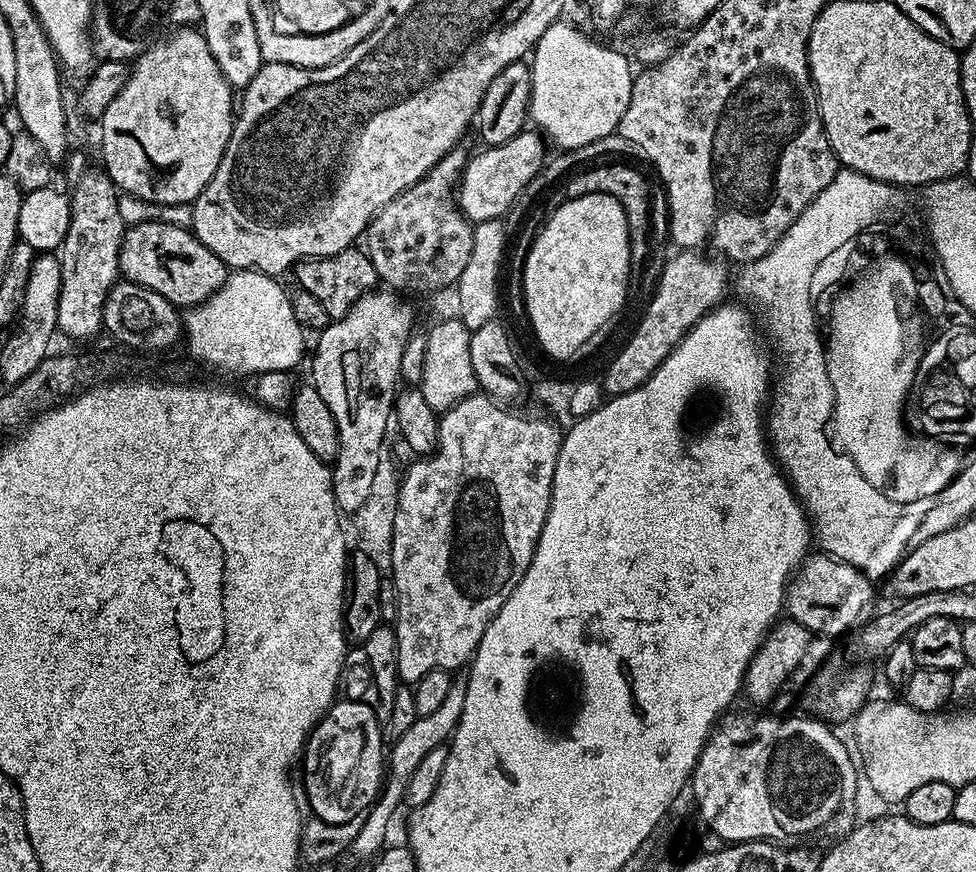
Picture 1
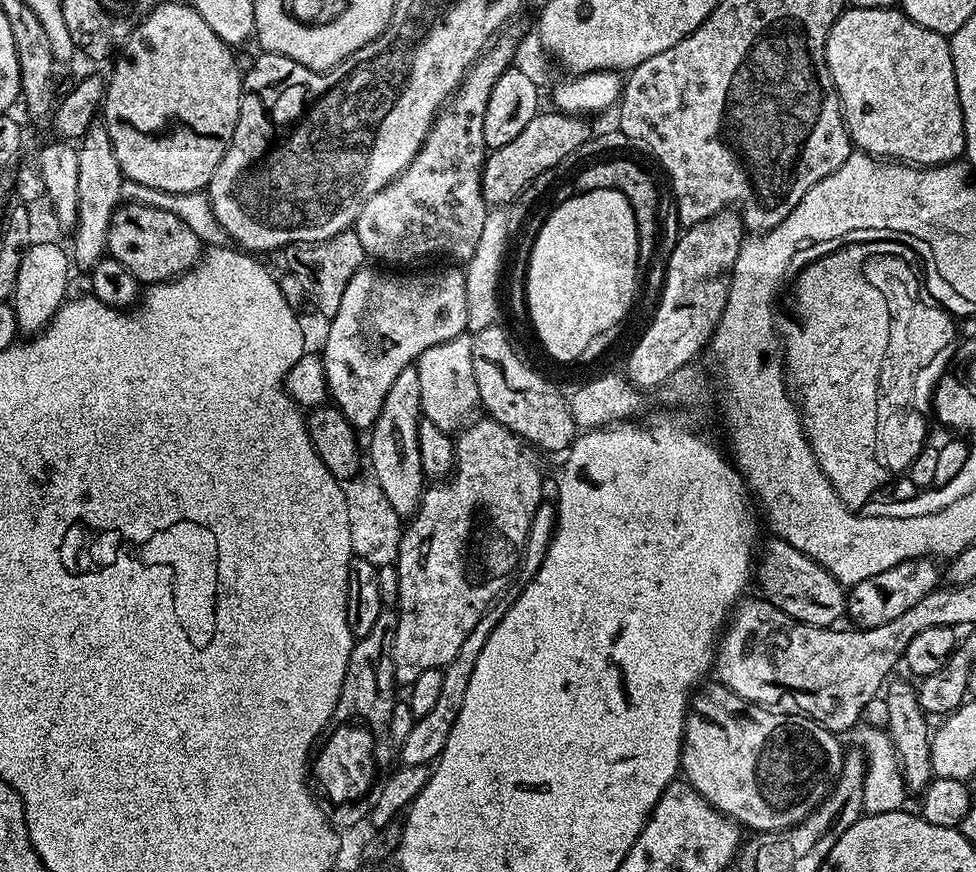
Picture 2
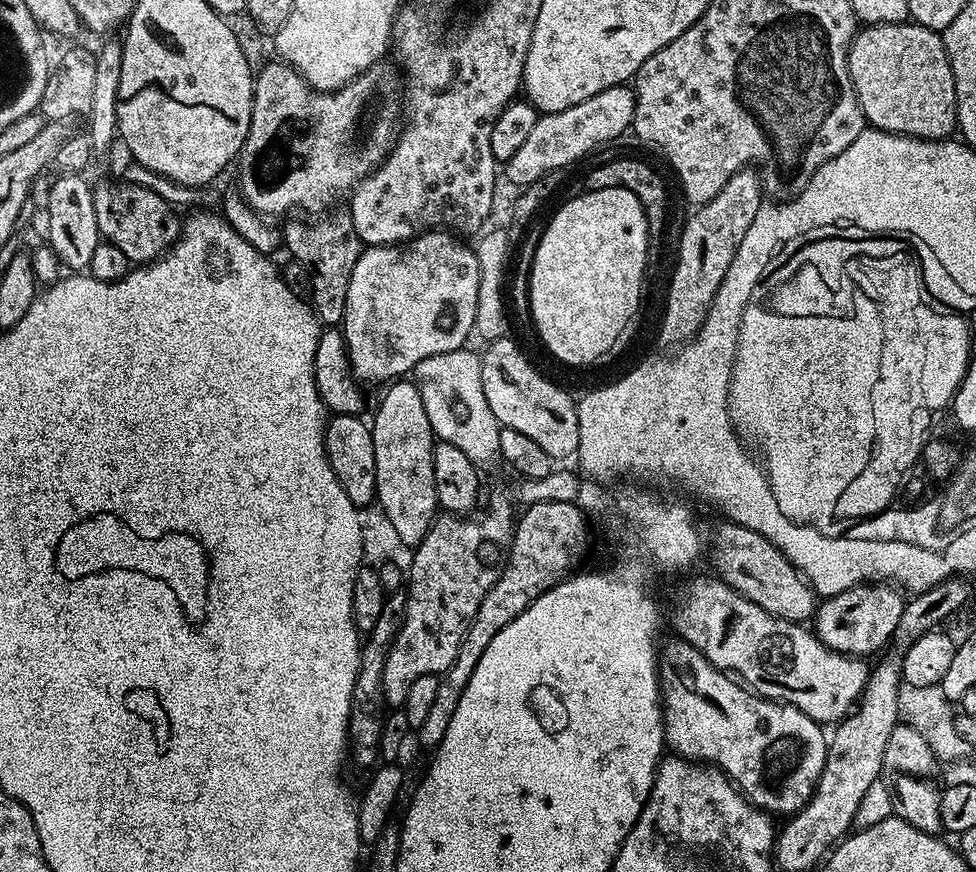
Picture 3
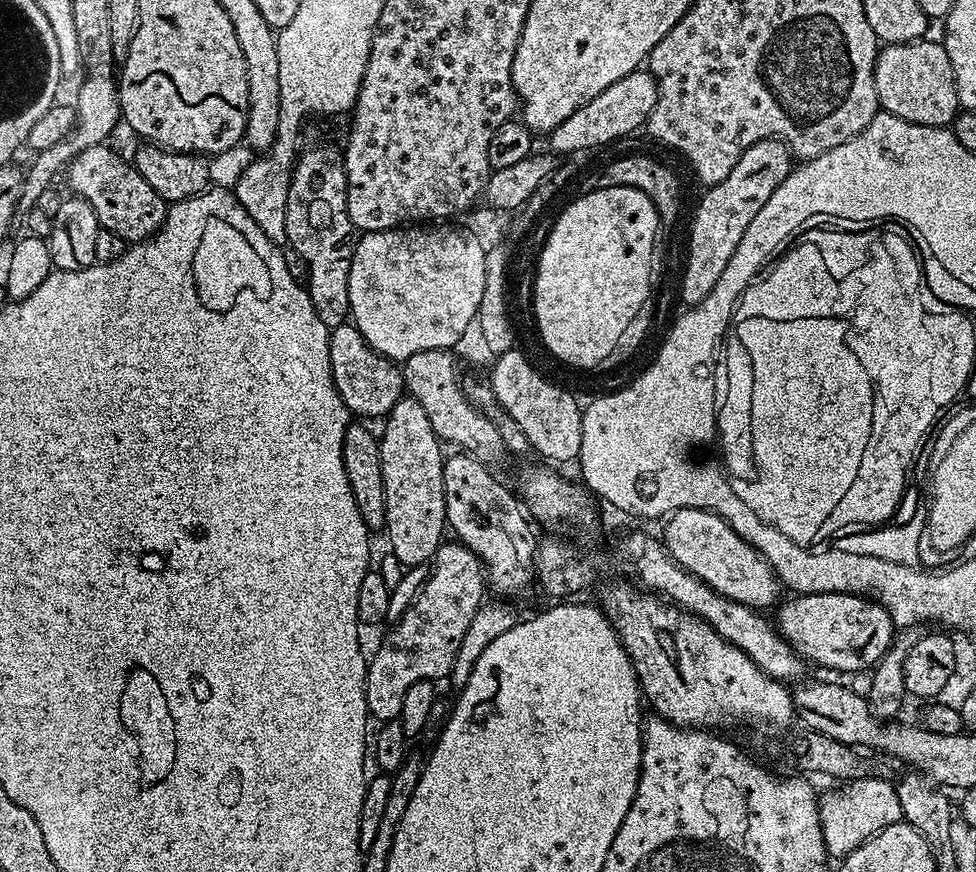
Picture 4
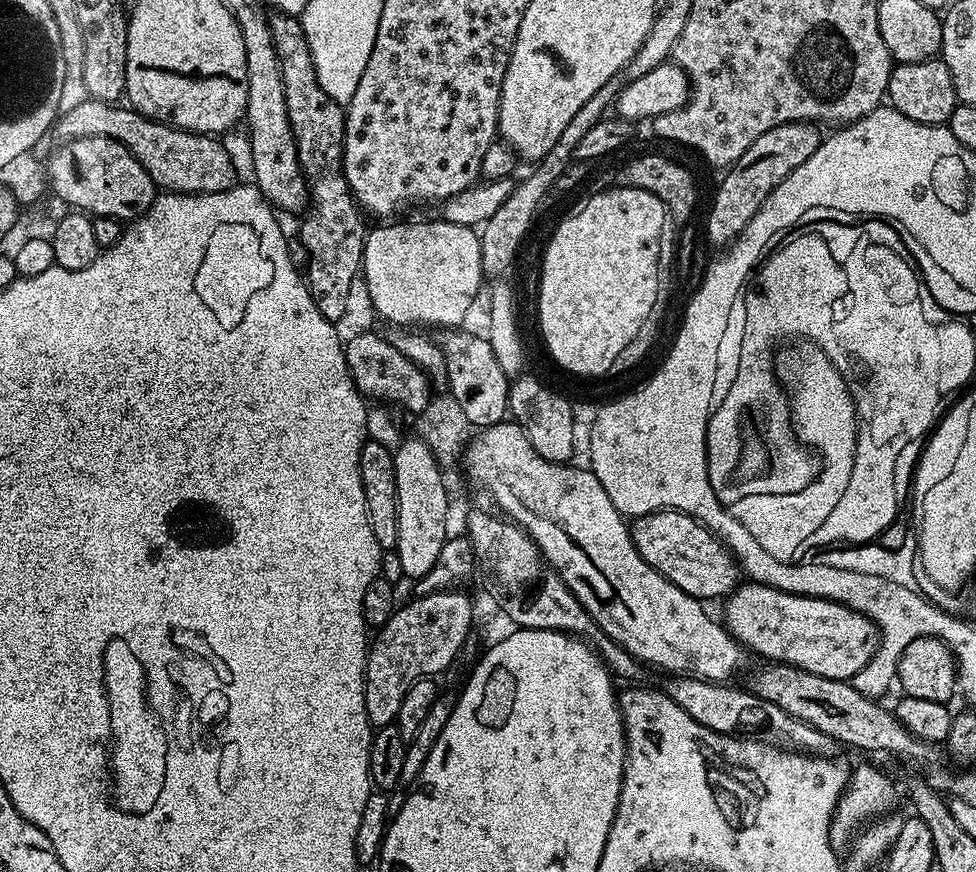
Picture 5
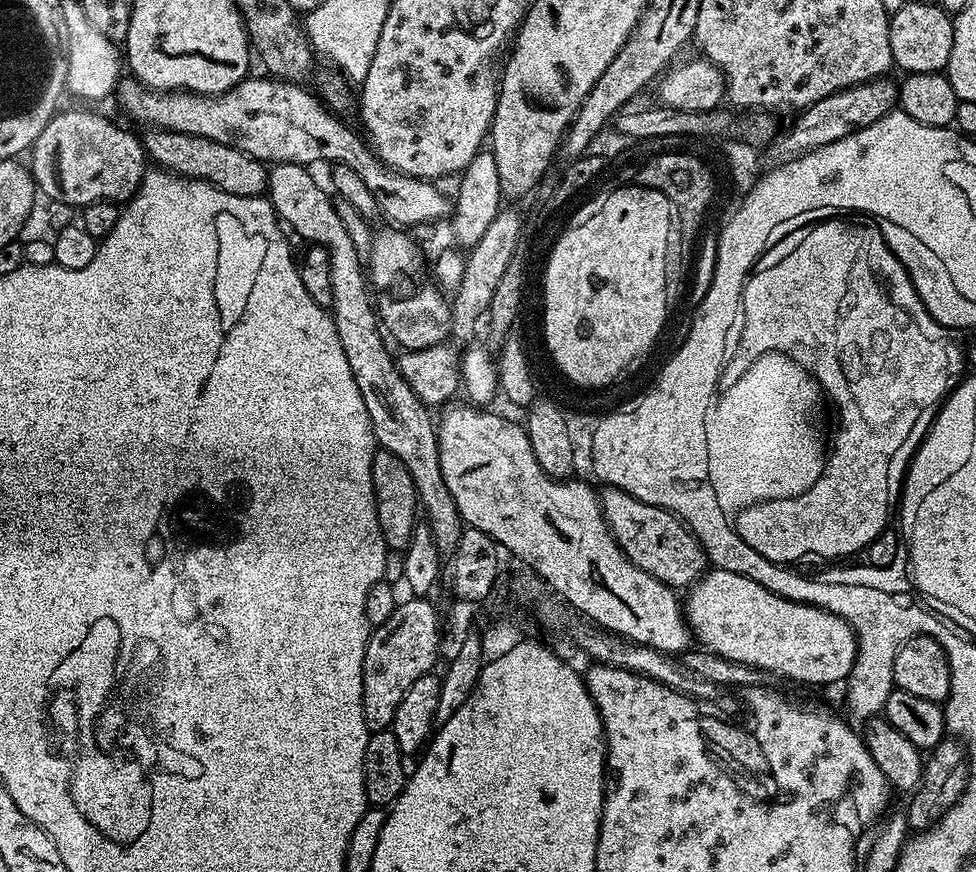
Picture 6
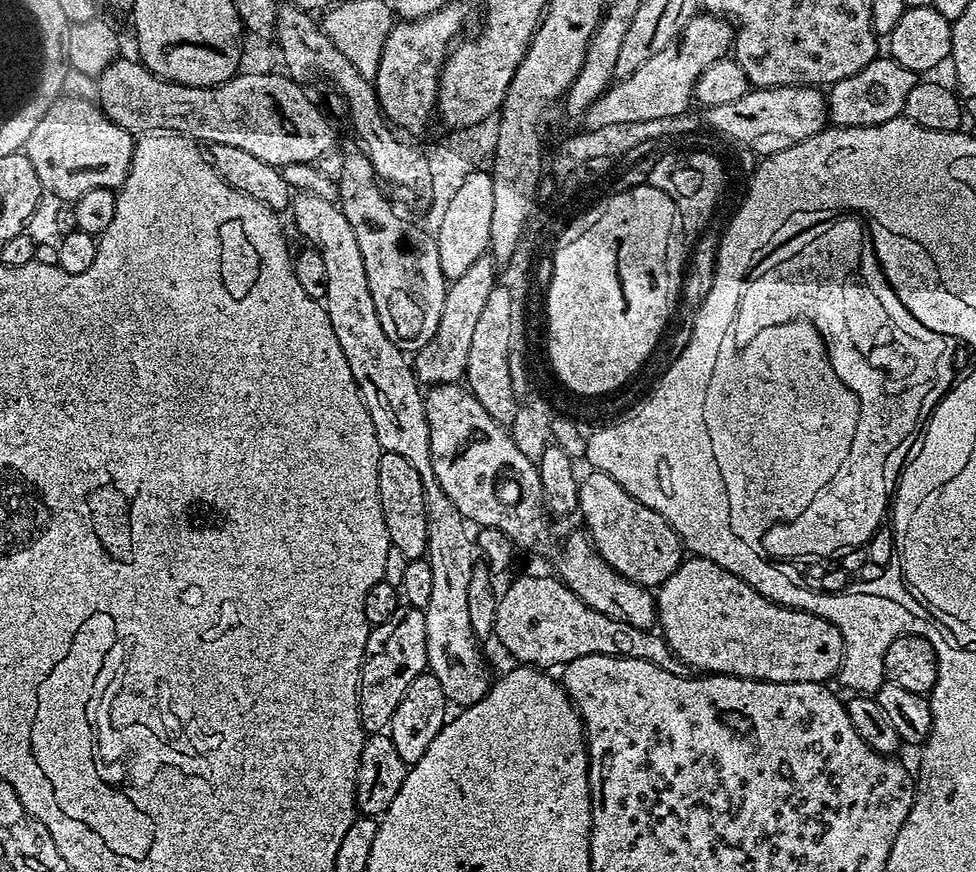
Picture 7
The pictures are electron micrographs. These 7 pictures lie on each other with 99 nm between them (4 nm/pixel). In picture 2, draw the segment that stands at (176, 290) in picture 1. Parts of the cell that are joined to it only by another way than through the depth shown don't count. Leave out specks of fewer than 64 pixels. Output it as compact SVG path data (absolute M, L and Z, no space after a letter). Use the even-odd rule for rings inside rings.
M121 203L112 216L112 225L108 231L107 255L122 262L122 266L126 266L126 270L130 270L130 274L134 274L134 278L139 280L141 285L151 286L164 280L175 280L177 276L190 271L202 259L200 244L201 236L194 234L194 230L190 230L190 226L186 226L186 222L182 222L174 214L150 206Z

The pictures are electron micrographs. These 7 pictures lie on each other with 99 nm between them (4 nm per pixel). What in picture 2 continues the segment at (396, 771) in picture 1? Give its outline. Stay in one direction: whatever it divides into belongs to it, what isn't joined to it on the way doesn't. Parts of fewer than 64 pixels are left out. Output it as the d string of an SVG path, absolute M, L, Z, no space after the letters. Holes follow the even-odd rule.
M493 606L489 608L478 622L478 626L474 626L474 630L470 630L470 634L466 634L466 642L462 642L462 650L458 650L454 662L450 662L443 668L442 695L437 698L435 705L430 710L430 714L416 717L416 724L410 730L406 742L398 745L398 752L400 752L399 763L401 765L422 764L428 766L435 761L436 757L442 754L442 750L446 746L446 738L450 738L450 730L454 730L458 710L462 710L462 701L466 698L466 686L470 686L470 674L474 674L478 654L482 654L482 646L486 646L486 638L490 638L490 634L496 629L504 613L505 609L503 607Z

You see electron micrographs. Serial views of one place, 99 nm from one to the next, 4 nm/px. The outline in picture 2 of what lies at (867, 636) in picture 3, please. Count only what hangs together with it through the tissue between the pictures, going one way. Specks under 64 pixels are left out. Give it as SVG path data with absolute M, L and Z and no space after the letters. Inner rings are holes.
M909 558L885 573L874 574L874 578L866 578L862 582L851 585L846 596L846 616L853 620L857 629L882 626L886 622L894 622L894 618L902 618L910 606L918 606L922 598L937 591L942 572L931 564L928 558Z

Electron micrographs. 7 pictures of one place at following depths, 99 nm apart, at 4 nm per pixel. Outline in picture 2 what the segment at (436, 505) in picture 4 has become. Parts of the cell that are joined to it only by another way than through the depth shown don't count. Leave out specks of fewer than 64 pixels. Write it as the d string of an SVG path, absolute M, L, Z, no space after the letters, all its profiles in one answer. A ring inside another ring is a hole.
M415 365L406 367L383 402L382 410L370 429L370 460L372 474L384 490L386 499L401 518L411 517L420 504L426 487L422 470L421 448L418 446L418 424L421 417L420 381Z

